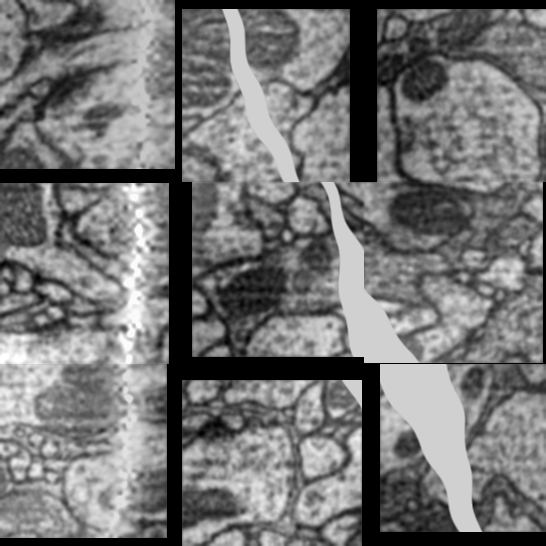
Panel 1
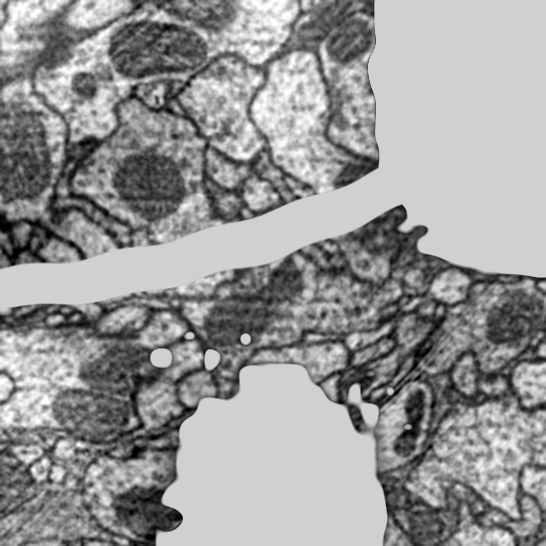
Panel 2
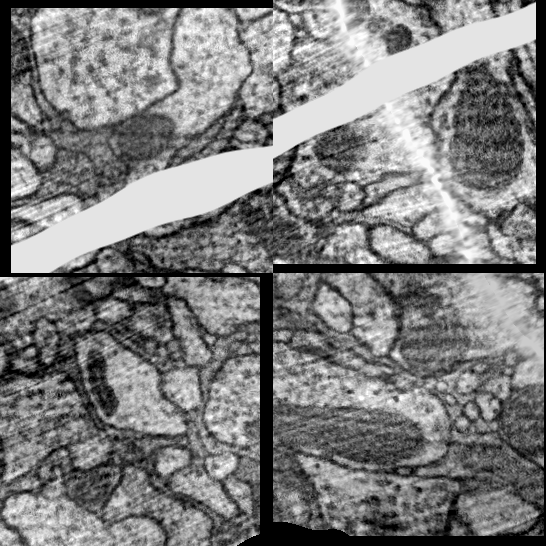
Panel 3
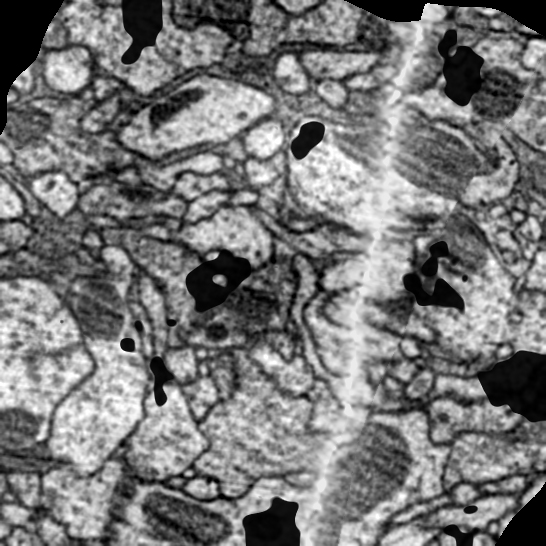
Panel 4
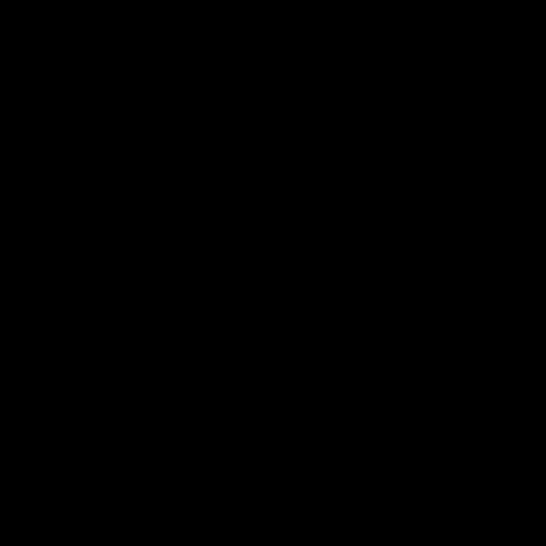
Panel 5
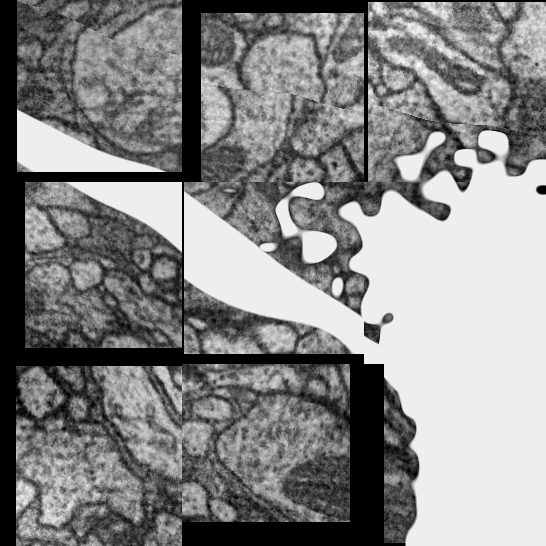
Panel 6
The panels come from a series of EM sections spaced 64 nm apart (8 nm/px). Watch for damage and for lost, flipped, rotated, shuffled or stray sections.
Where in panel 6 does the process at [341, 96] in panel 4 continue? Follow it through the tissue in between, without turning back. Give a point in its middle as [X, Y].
[222, 512]

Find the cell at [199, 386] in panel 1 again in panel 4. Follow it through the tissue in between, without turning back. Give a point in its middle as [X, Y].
[335, 275]

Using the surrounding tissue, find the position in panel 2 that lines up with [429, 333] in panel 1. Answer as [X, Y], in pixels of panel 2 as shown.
[381, 359]

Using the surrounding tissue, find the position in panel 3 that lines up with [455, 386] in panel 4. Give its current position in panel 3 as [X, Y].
[513, 253]

